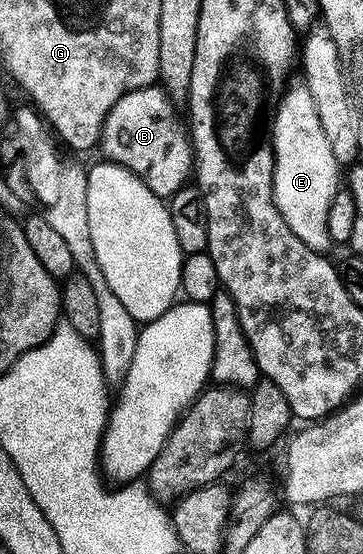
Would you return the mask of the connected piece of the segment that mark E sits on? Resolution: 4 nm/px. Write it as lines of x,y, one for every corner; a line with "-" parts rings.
303,83
293,85
281,97
277,114
273,117
273,202
279,207
279,215
307,243
307,247
325,251
331,245
327,219
331,203
339,192
337,168
339,162
327,143
323,123
319,123
319,111
311,99
311,91

